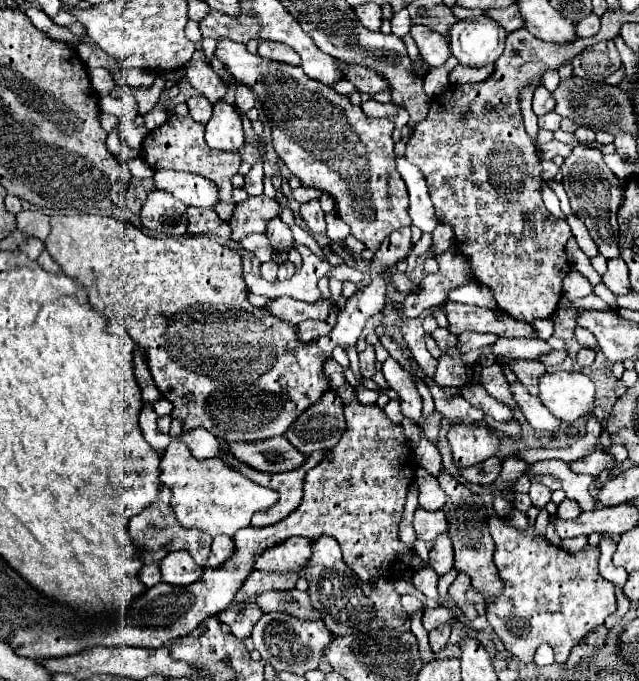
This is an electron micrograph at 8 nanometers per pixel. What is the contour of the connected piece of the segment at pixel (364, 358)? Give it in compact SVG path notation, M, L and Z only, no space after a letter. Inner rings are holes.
M366 346L366 350L360 352L360 372L364 378L372 378L376 372L376 356L372 346Z

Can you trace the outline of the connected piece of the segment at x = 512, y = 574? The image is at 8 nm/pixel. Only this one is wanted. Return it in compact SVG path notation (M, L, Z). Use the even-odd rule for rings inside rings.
M494 516L488 522L490 534L494 538L494 564L498 568L500 580L504 582L504 590L498 596L486 600L486 618L494 632L504 642L506 650L516 656L520 662L532 662L540 644L550 644L556 656L556 662L564 664L568 660L570 648L580 642L594 626L602 624L606 616L616 612L616 596L614 584L600 578L598 574L598 548L588 546L584 552L570 554L562 548L548 544L544 538L530 538L526 532L508 526L502 518Z

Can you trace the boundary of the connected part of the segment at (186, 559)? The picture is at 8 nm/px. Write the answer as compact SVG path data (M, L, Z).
M176 550L176 552L168 552L160 560L160 572L162 572L162 582L188 586L200 578L202 568L190 558L186 550Z

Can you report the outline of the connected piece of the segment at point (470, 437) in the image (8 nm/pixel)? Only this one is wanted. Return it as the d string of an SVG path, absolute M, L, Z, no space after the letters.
M454 424L448 432L448 442L456 466L468 468L496 456L502 438L480 424Z

